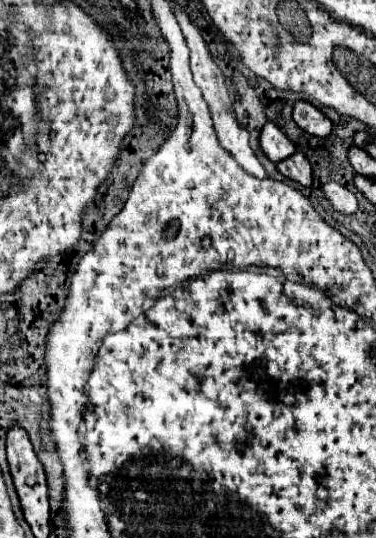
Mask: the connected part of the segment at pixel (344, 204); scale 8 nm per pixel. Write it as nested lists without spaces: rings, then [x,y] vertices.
[[[337,181],[325,183],[323,193],[327,195],[327,199],[331,201],[331,207],[335,211],[341,211],[341,213],[355,213],[357,211],[357,197],[341,183],[337,183]]]

